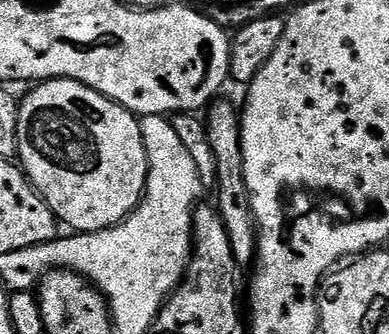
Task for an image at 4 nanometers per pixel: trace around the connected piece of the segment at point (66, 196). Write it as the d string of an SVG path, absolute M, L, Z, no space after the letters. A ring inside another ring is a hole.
M49 78L47 82L42 82L31 87L32 90L25 98L19 99L20 111L18 112L18 162L32 187L40 193L44 203L52 209L53 214L61 223L64 222L72 232L89 234L95 230L105 230L111 226L117 226L126 215L132 213L140 202L144 194L144 185L148 179L148 153L142 140L140 131L140 118L127 110L124 106L118 105L117 102L111 102L106 96L102 96L94 88L90 88L81 82L75 82L69 78Z

